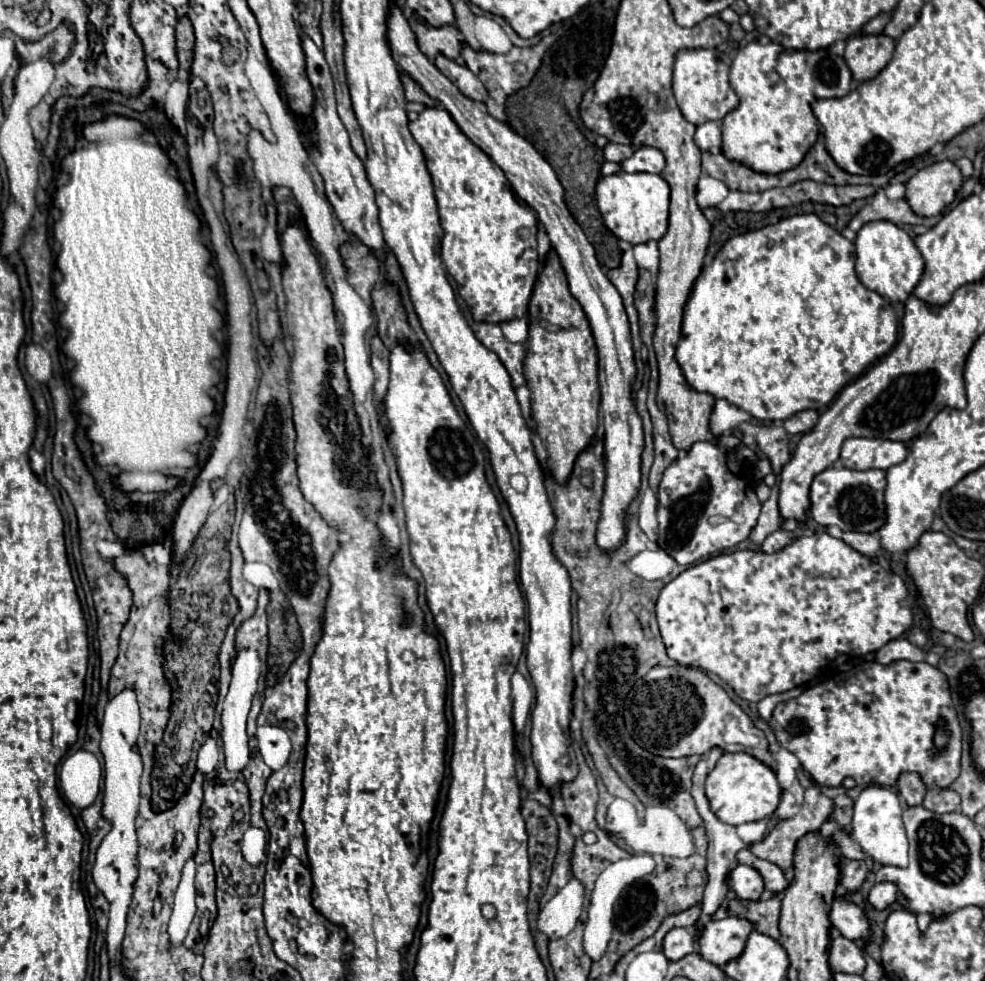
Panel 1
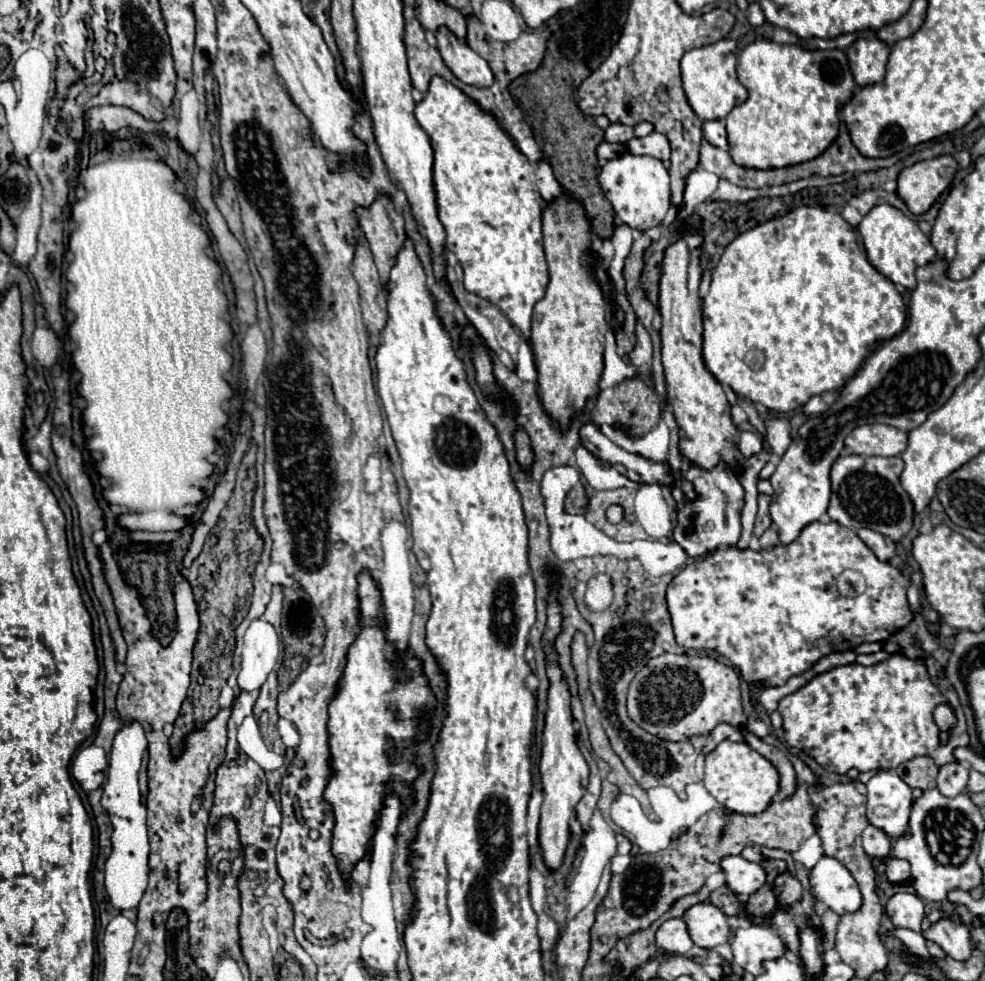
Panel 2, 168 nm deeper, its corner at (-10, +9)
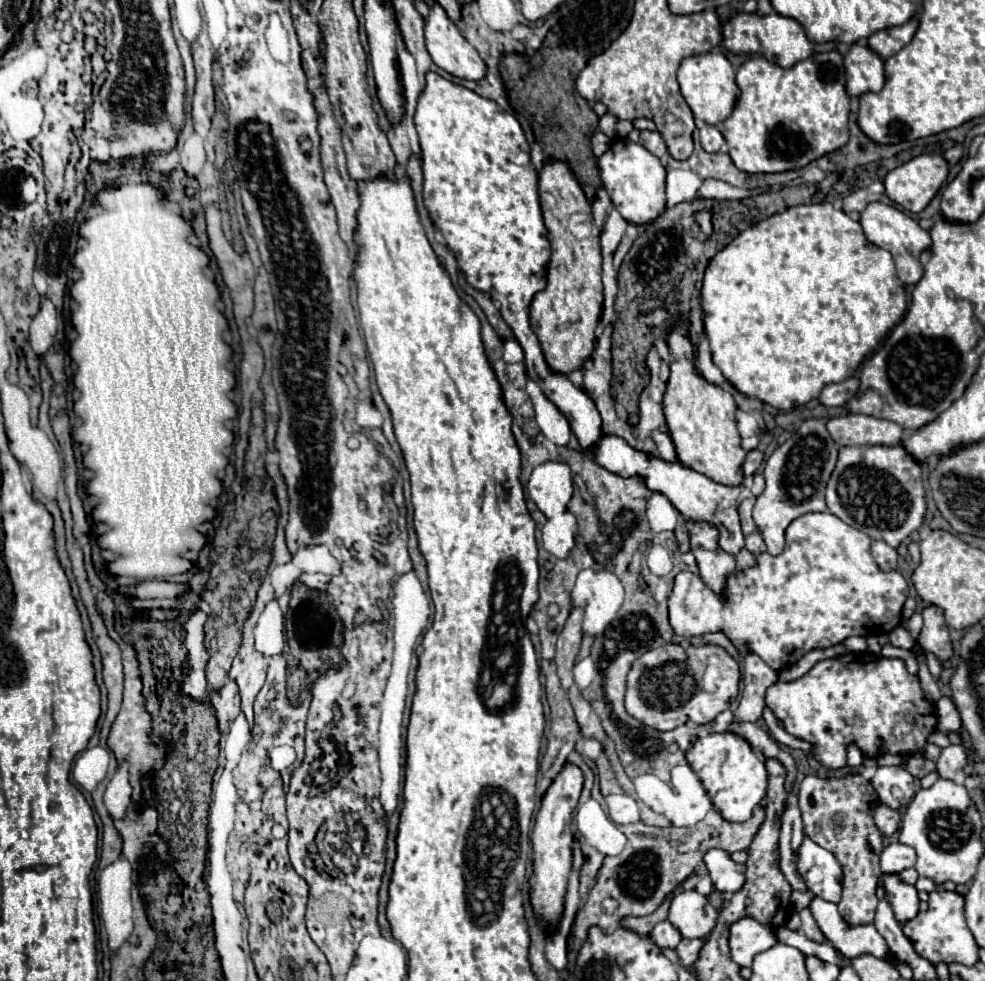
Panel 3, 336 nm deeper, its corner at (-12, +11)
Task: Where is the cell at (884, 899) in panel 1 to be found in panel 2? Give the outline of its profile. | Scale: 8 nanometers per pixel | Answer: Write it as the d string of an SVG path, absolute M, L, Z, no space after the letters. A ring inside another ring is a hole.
M885 857L885 865L887 865L887 879L891 883L897 883L897 881L907 881L911 877L909 873L909 863L905 859L897 859L897 857Z

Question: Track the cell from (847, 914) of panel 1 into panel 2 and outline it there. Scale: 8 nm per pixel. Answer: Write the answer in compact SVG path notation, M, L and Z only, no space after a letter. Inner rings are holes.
M825 855L819 859L819 863L809 871L809 883L813 895L837 915L861 907L861 893L853 875L833 857Z

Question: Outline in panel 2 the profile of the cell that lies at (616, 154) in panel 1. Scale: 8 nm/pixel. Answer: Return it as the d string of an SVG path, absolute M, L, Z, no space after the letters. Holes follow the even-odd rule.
M611 123L605 129L605 141L609 141L609 143L621 143L621 145L625 145L631 137L633 137L633 127L629 127L629 125Z

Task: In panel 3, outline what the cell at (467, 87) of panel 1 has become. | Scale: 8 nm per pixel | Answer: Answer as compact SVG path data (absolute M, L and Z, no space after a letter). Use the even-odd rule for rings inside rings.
M433 5L429 11L429 19L425 21L425 39L427 39L427 51L431 55L431 59L435 61L437 67L445 69L447 73L459 77L459 79L483 79L487 75L487 65L485 61L479 57L477 49L461 35L461 31L449 21L449 17L445 15L445 11L439 5Z

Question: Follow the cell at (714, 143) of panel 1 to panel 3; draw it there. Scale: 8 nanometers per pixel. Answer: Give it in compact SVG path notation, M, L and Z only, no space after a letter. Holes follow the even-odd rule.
M703 125L699 129L699 133L701 133L701 145L709 153L715 153L725 145L725 139L723 139L721 131L715 125Z

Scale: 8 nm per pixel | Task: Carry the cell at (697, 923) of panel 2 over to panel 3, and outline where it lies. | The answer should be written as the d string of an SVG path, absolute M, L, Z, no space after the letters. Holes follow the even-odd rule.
M697 891L677 893L671 901L669 921L681 931L687 939L707 939L711 929L715 929L715 921L719 911L709 903L707 897Z

